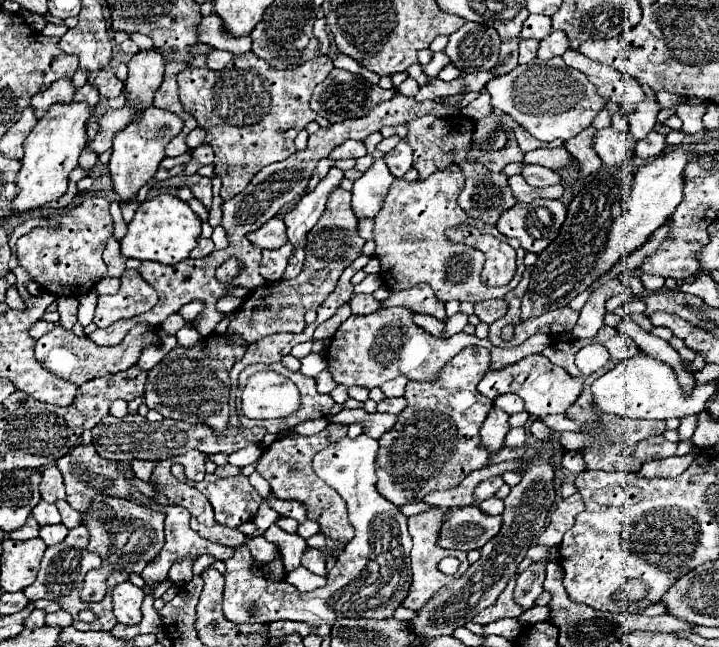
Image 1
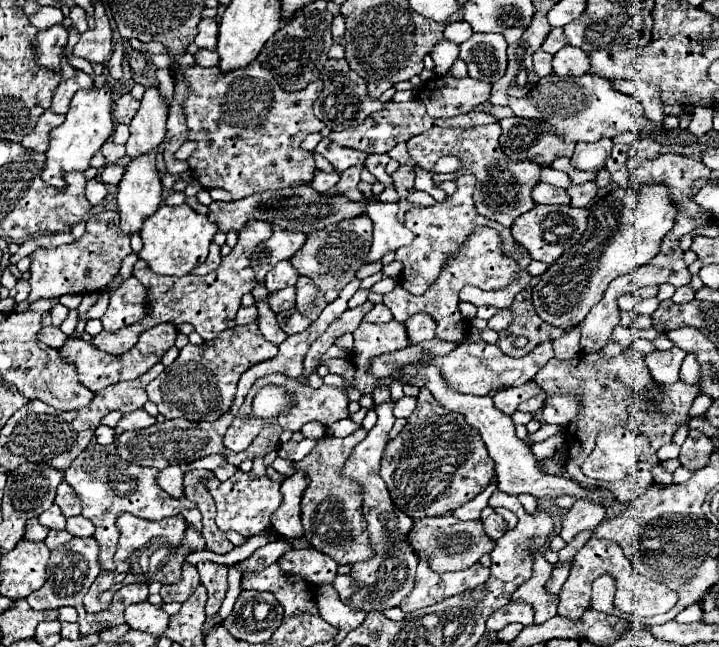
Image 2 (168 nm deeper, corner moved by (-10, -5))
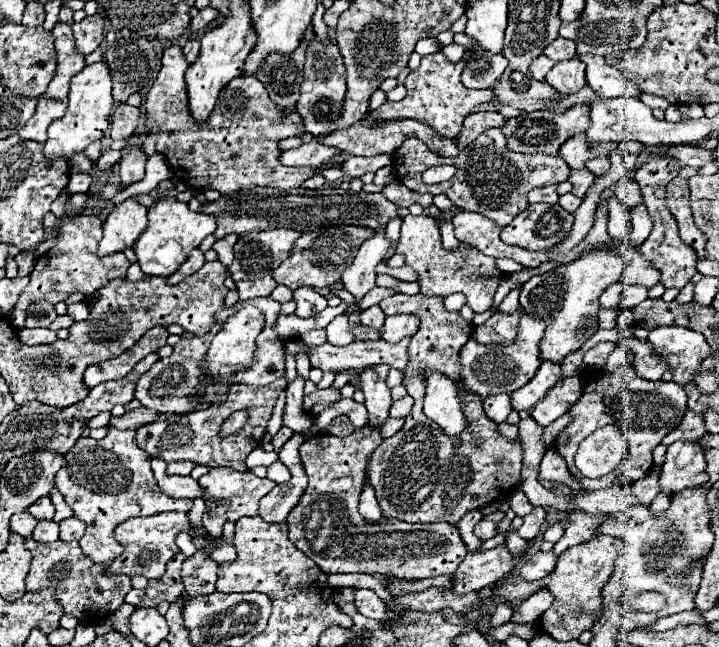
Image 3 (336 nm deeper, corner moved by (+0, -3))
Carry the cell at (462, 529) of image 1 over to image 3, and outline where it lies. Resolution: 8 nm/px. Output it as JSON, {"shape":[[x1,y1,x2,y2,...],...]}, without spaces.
{"shape":[[368,425,356,429,348,437,334,437,330,433,318,433,306,439,300,447,300,459,310,479,298,505,290,511,288,537,290,541,308,555,324,573,384,573,400,579,426,579,438,575,454,575,460,561,466,557,468,547,460,537,456,525,450,523,404,523,398,519,384,519,380,523,366,523,358,513,358,495,366,481,366,467,370,453,380,443,380,431]]}

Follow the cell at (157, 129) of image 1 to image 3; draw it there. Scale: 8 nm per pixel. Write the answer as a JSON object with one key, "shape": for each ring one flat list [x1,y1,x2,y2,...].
{"shape":[[134,197,114,205,104,221,104,237,100,239,98,253,106,255,132,247,138,235,146,229,146,223,146,207]]}

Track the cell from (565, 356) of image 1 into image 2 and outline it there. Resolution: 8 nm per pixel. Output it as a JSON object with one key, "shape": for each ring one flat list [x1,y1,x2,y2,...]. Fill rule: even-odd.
{"shape":[[626,349,620,357,604,357,600,353,578,353,574,359,568,359,568,361,560,361,560,359,550,359,540,371,538,375,534,377,534,381,546,391,546,393,576,393,576,397,580,397,582,405,580,405,580,411,578,415,568,423,566,427,566,449,568,449,568,465,566,465,566,471,570,475,570,479,582,483,582,487,604,487,612,490,612,493,616,495,616,499,619,502,631,501,633,498,640,496,646,492,648,485,652,483,652,473,650,469,658,463,658,457,656,453,650,453,650,447,660,447,660,439,664,439,664,443,672,443,672,435,676,433,676,429,680,425,686,423,688,419,688,411,690,411,690,405,694,403,694,399,698,397,698,385,686,385,682,381,670,385,668,389,662,389,662,399,660,401,648,401,646,395,648,395,648,389,654,389,656,383,652,381,652,375,648,373,648,367,644,363,644,357,640,353,636,353,634,349],[606,427,626,427,626,429,636,433,642,438,643,446,640,456,640,463,636,465,636,469,626,475,624,479,618,479,618,481,602,481,596,479,588,479,584,477,584,473,580,471,580,465,584,463,584,459,592,453,592,447,594,447,594,439,596,435,606,429]]}

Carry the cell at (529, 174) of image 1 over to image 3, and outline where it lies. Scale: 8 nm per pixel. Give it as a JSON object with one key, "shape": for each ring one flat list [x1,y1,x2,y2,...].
{"shape":[[566,193,566,195,560,195,560,201,558,201,566,211,576,211,578,209,578,205,582,203,582,199,580,197,576,197,576,195,572,195,572,193]]}

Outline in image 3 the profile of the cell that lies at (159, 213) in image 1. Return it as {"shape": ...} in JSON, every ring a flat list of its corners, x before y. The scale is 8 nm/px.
{"shape":[[174,197,158,199,152,207,148,207,148,227,134,243,134,253,138,257,138,263,146,275,160,275,168,277,188,259,190,251,198,247,204,237,214,233,216,219,214,215,206,213,194,213,188,209,186,203,176,201]]}

